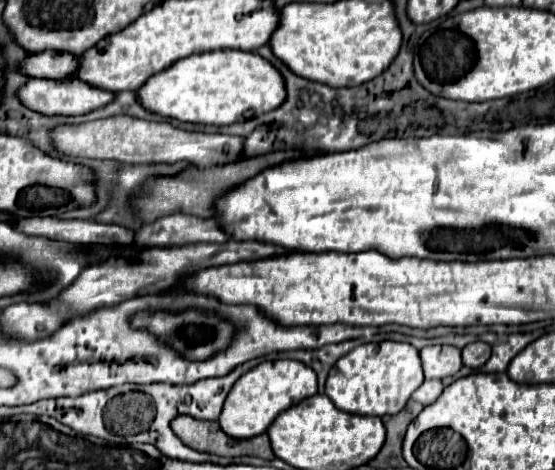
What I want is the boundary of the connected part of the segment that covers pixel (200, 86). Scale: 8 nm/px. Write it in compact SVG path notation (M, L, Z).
M215 50L175 62L173 66L169 66L169 70L163 70L161 74L155 74L151 80L147 80L135 94L137 94L137 102L145 110L159 114L163 118L177 118L181 122L191 122L191 124L227 126L245 120L247 112L257 116L281 106L281 102L285 100L285 82L283 76L267 60L263 60L253 52Z

